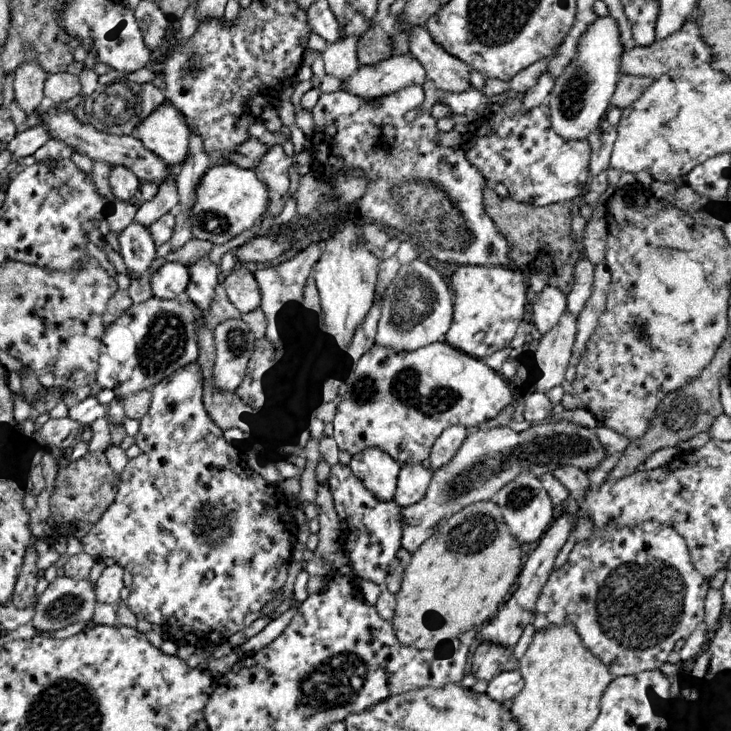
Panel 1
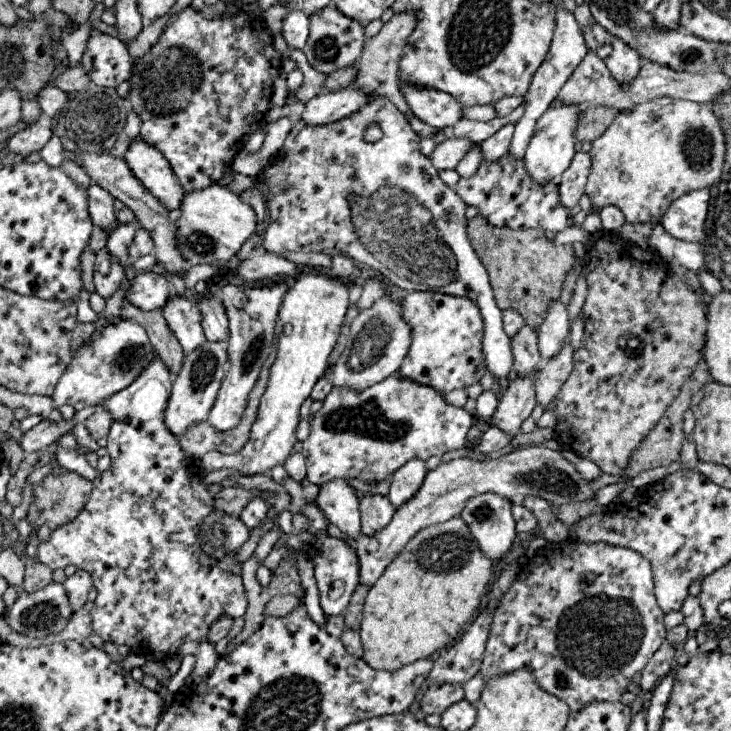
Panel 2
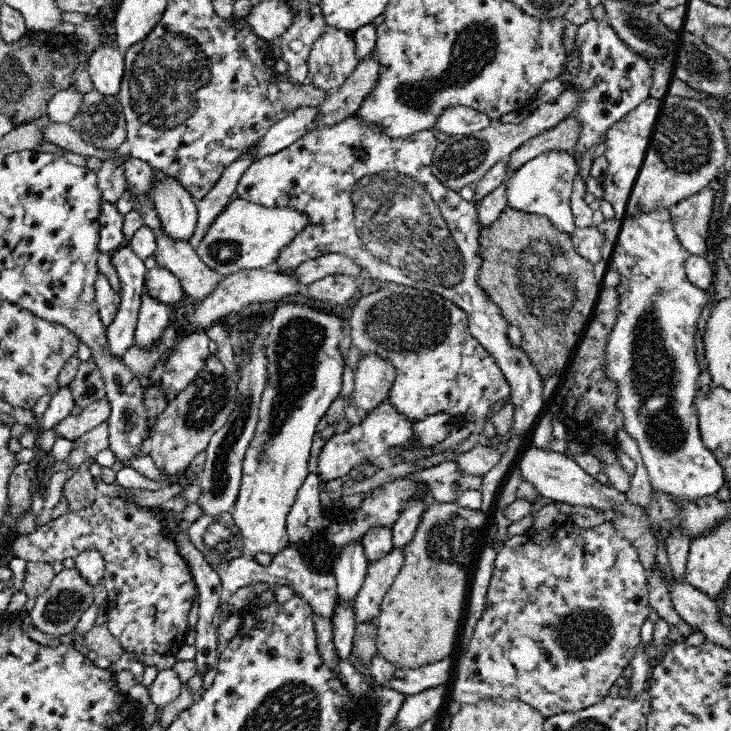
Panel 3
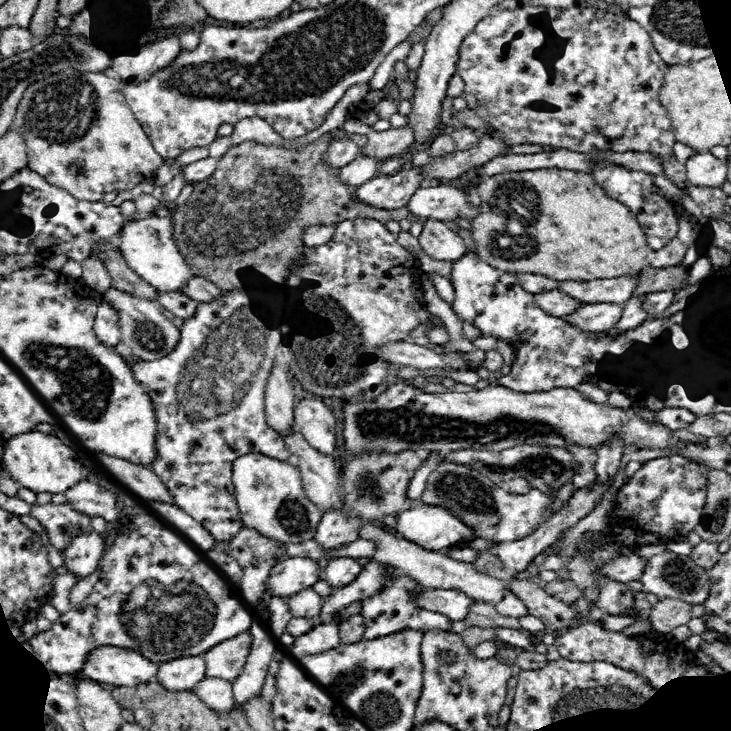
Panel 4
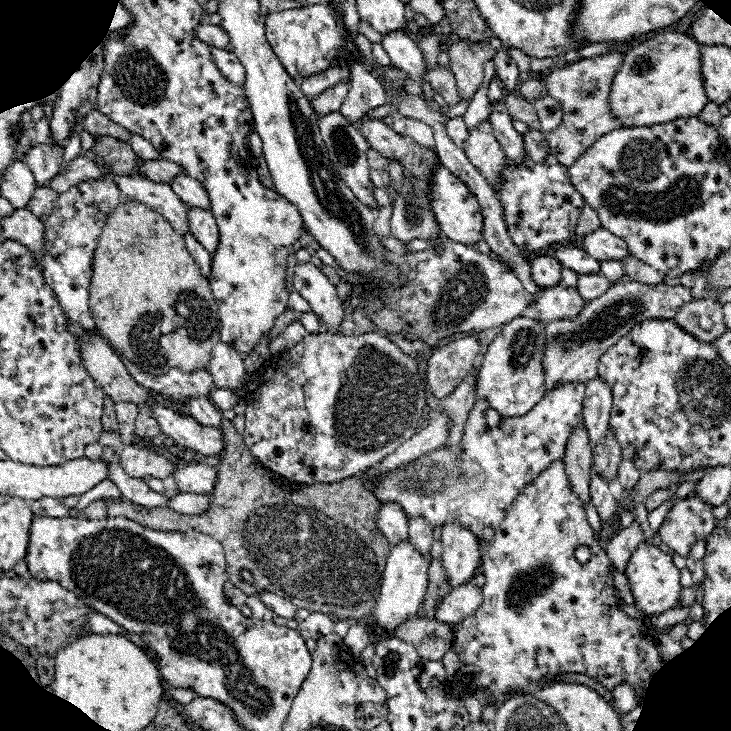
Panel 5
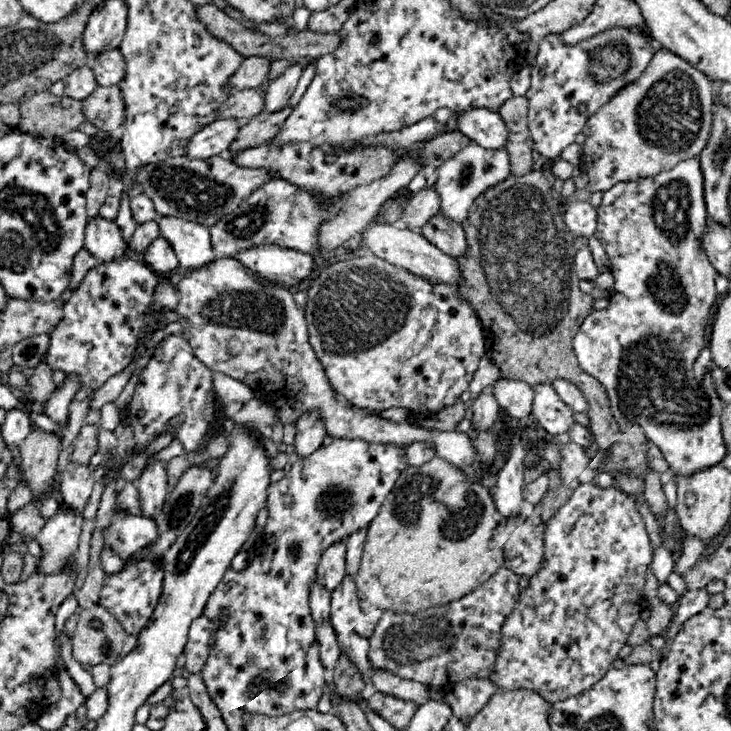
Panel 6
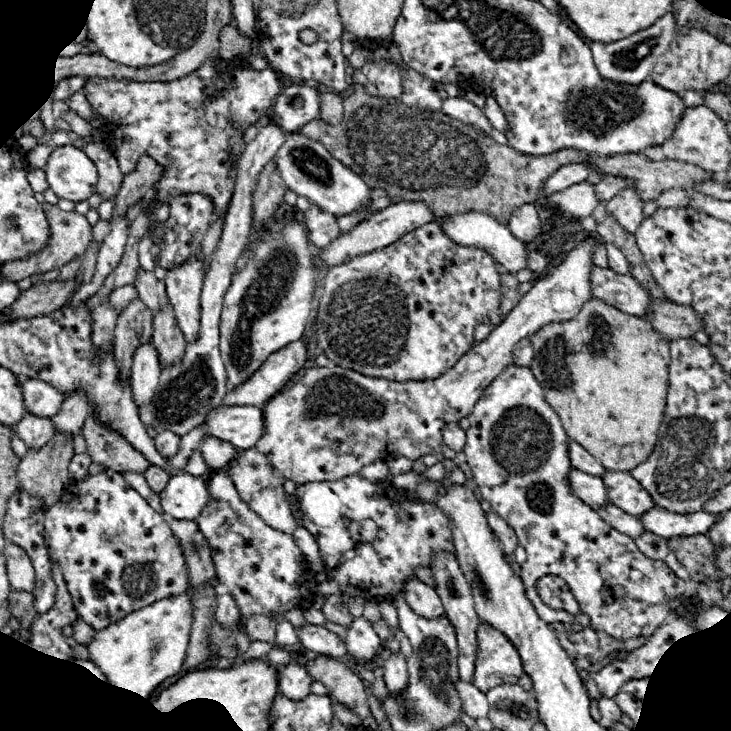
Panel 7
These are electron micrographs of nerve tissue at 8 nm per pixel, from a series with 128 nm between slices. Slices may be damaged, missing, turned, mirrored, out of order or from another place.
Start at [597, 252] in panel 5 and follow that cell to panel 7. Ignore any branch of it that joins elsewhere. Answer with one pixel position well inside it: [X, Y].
[184, 496]

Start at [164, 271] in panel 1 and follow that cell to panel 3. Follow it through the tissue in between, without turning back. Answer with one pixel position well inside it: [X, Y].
[160, 283]

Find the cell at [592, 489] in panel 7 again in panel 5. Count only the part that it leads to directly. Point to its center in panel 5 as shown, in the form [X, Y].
[202, 226]

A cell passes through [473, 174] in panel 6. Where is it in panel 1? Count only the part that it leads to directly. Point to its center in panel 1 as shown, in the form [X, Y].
[581, 98]

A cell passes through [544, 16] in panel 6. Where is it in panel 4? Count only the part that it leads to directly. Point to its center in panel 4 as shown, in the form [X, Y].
[9, 154]

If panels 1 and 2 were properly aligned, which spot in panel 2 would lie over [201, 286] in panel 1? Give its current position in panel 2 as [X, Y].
[173, 303]

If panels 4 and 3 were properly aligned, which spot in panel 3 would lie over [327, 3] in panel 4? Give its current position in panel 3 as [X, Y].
[701, 417]

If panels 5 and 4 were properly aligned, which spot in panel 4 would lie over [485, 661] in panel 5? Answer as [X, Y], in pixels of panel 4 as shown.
[51, 300]

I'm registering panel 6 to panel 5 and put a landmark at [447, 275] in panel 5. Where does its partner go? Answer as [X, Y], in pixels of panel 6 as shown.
[221, 331]

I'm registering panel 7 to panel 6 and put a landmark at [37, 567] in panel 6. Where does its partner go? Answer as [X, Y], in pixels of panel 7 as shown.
[418, 727]

